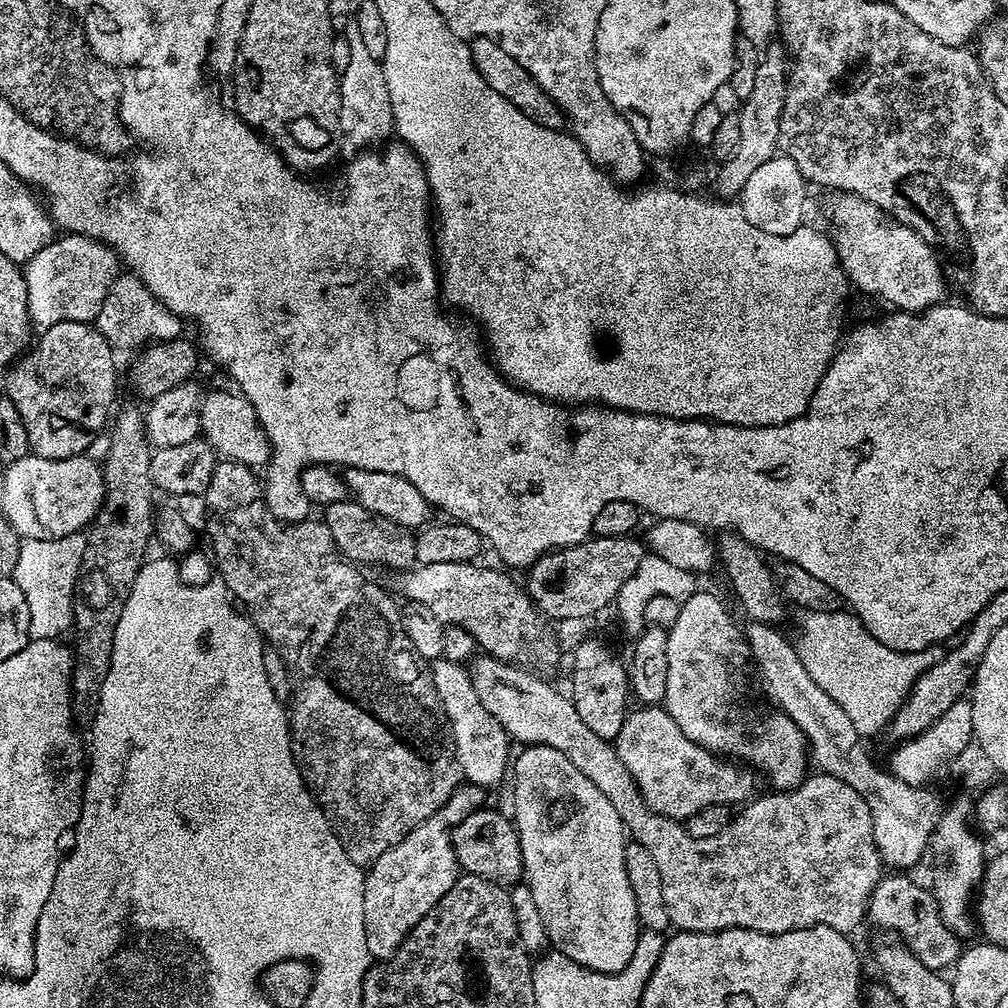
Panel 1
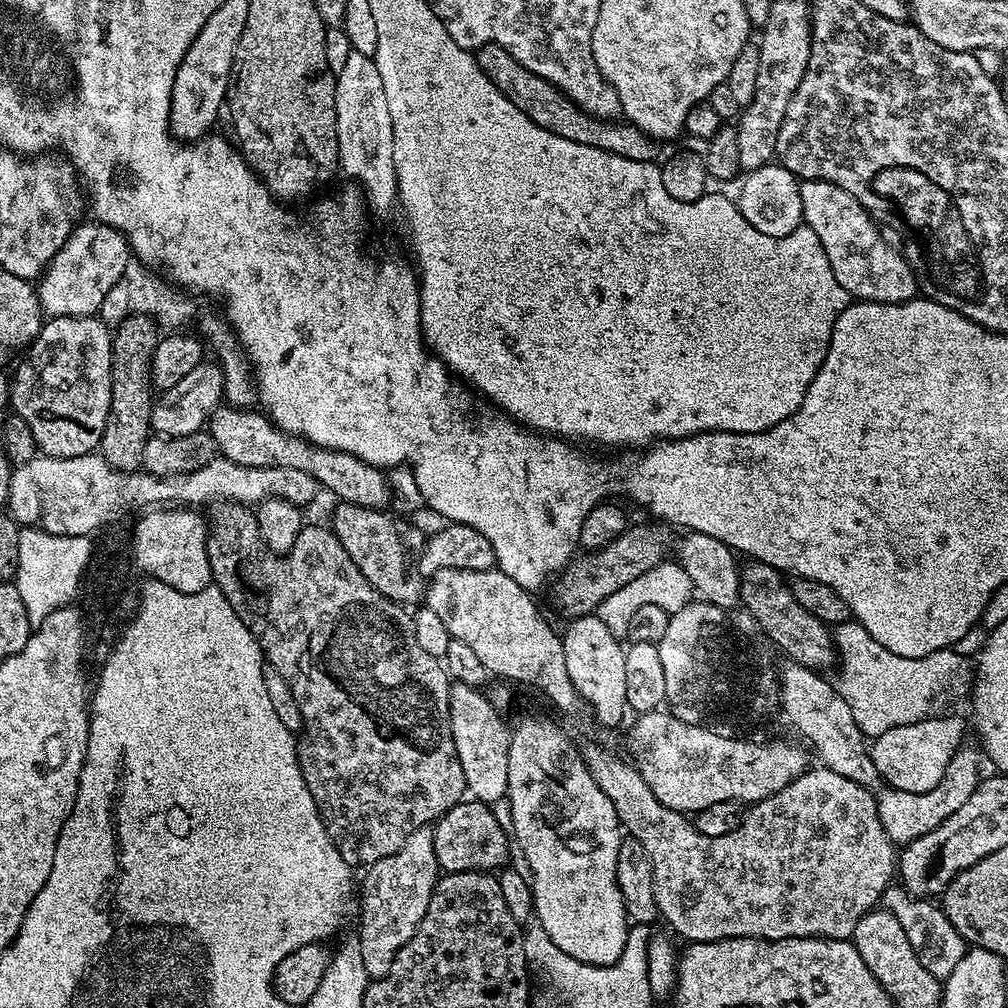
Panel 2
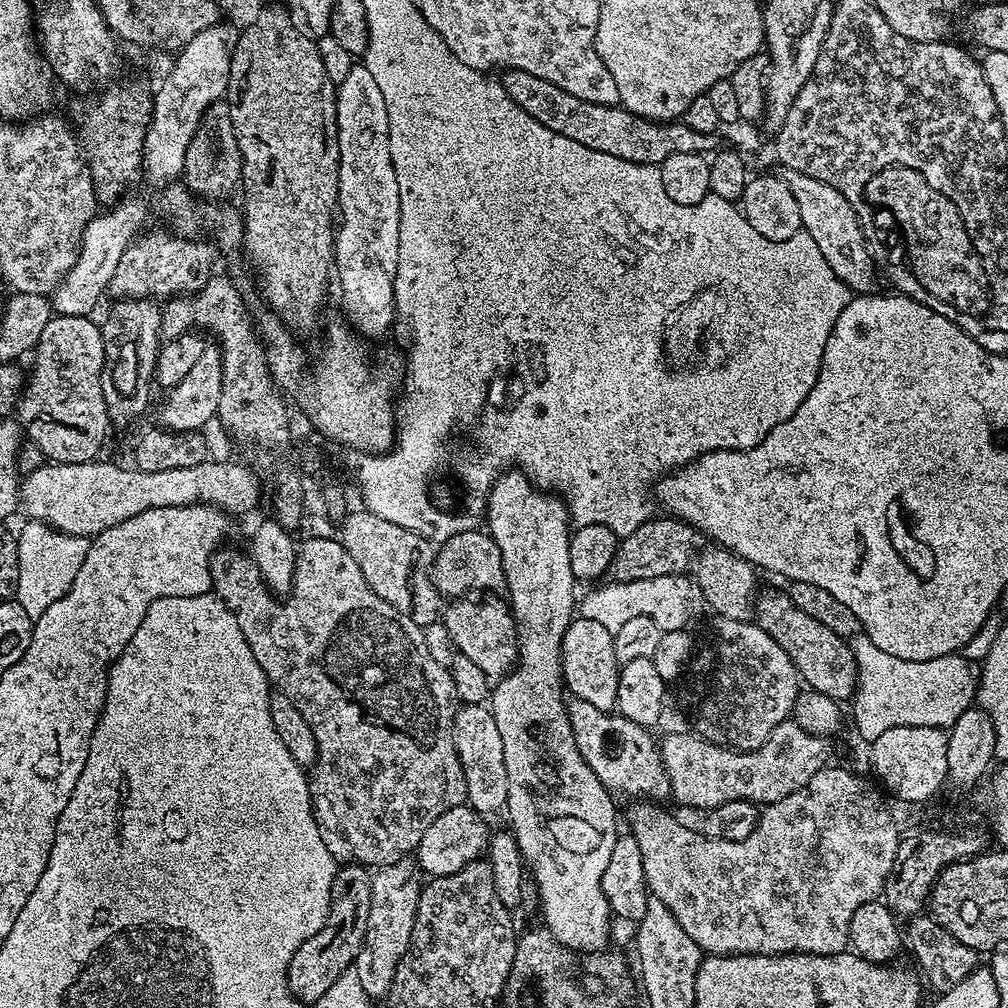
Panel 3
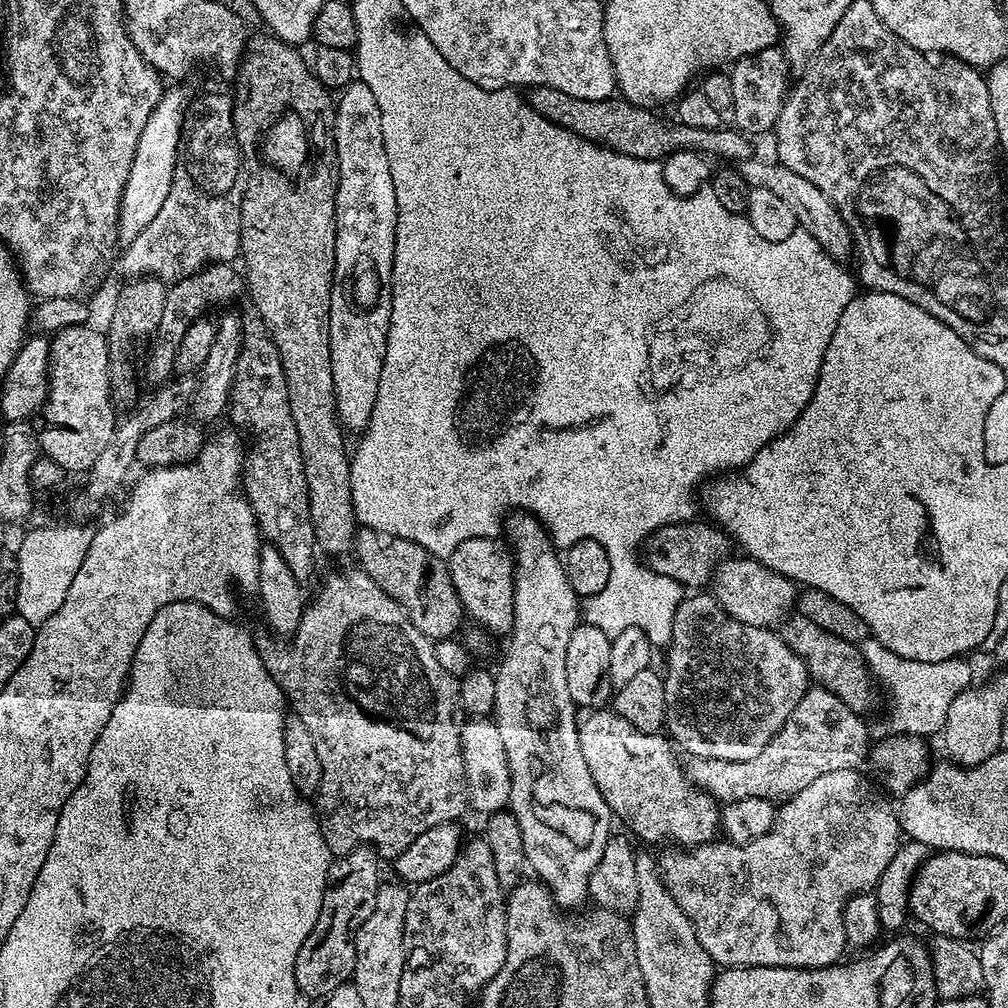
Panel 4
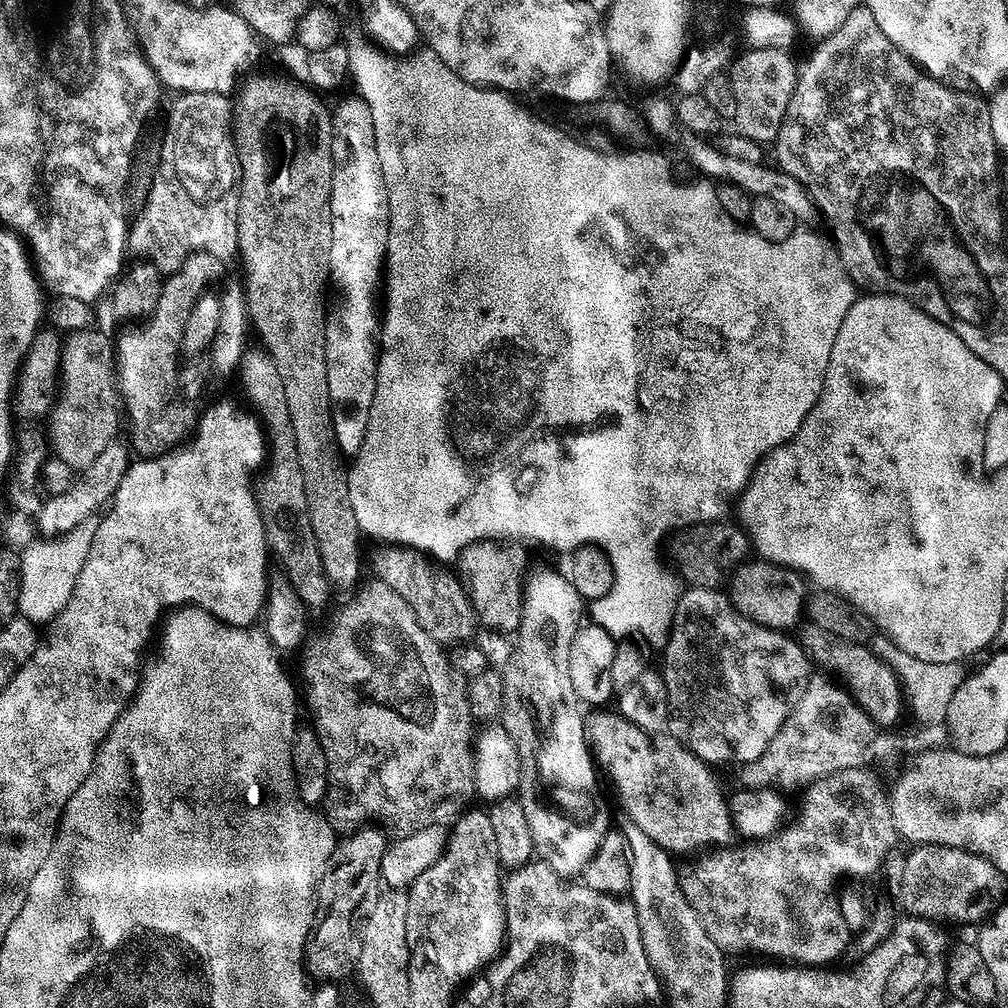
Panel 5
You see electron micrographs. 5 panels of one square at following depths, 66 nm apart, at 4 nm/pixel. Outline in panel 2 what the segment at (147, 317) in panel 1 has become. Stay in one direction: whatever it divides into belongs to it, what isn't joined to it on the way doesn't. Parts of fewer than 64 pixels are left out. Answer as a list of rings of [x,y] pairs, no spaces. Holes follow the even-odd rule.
[[[129,262],[126,270],[122,270],[122,278],[110,286],[110,294],[102,298],[102,306],[98,313],[99,319],[109,326],[121,324],[131,316],[151,316],[157,325],[164,330],[180,330],[184,323],[198,313],[197,297],[181,294],[175,287],[169,286],[165,279],[159,280],[157,273],[148,265],[139,262]]]

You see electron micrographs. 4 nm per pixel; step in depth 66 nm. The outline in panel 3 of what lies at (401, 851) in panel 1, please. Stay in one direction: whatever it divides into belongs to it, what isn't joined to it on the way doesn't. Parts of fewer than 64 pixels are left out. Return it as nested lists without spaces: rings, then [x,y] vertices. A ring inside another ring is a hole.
[[[408,863],[388,864],[371,873],[370,918],[366,918],[366,934],[354,965],[358,979],[362,981],[362,990],[366,990],[370,998],[382,998],[390,990],[394,974],[412,941],[422,876],[415,863]]]

